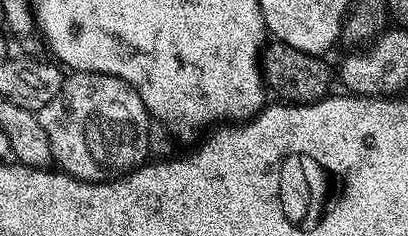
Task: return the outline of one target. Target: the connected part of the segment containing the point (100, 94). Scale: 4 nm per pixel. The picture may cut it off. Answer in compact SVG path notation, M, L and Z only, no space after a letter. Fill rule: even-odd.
M70 72L64 78L58 94L36 115L39 123L43 123L43 131L47 131L56 168L81 181L116 181L118 177L124 177L126 173L146 164L150 156L147 143L151 122L149 111L137 92L118 77L102 73Z

